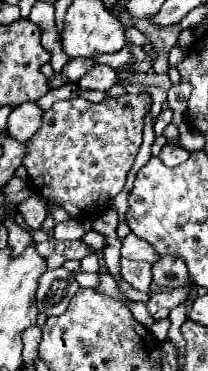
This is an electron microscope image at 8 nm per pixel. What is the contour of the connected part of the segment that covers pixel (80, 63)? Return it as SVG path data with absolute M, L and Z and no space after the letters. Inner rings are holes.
M73 58L73 60L69 60L67 70L63 70L63 74L69 76L71 82L75 82L87 72L87 68L91 68L91 64L93 64L93 60L89 60L89 58Z

